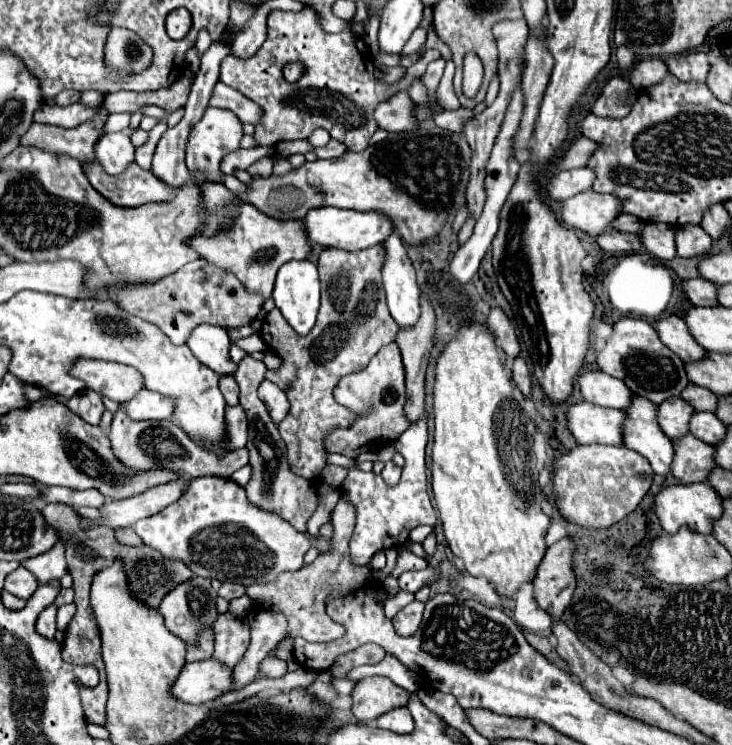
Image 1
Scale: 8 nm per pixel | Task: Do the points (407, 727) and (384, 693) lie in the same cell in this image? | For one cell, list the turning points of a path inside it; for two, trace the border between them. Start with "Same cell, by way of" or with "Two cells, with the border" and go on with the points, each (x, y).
Two cells, with the border (373, 723), (374, 720), (377, 720), (381, 715), (388, 713), (389, 711), (391, 711), (391, 709), (407, 706)

